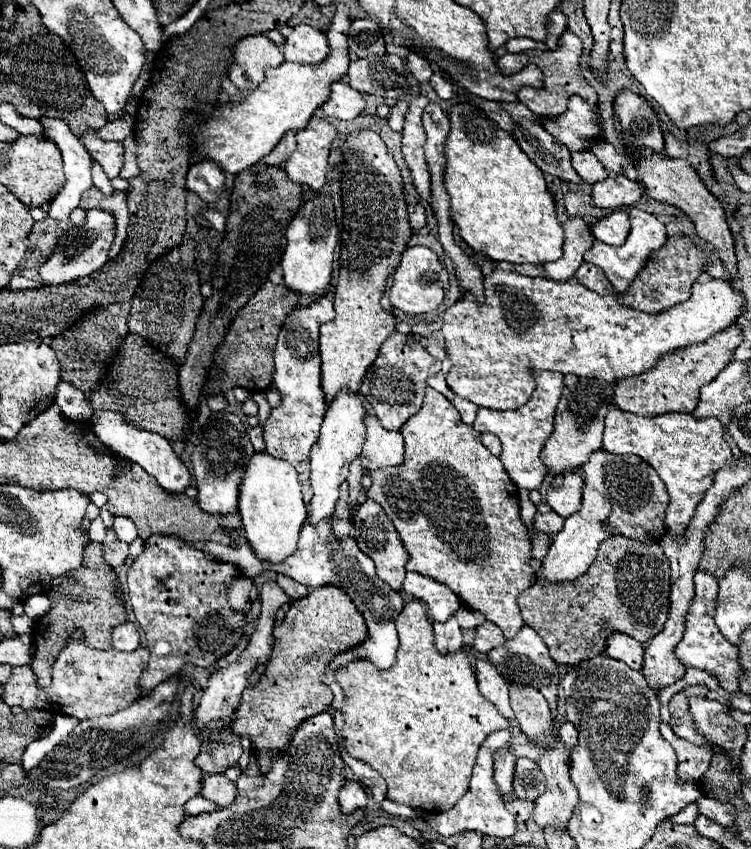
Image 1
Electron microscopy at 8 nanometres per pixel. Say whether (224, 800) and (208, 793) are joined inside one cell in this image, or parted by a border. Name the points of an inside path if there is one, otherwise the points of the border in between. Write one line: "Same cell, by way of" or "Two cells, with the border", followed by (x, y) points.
Same cell, by way of (216, 796)

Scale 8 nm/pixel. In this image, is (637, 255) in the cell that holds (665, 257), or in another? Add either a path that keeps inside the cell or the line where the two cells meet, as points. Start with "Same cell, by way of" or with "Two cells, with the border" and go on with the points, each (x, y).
Two cells, with the border (620, 294), (625, 293), (627, 289), (631, 288), (632, 282), (644, 269), (651, 253), (661, 249), (664, 242), (667, 242), (668, 236)

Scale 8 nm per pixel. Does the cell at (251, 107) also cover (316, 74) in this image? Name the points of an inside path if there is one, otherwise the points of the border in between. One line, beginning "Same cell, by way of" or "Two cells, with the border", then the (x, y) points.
Same cell, by way of (285, 99)

